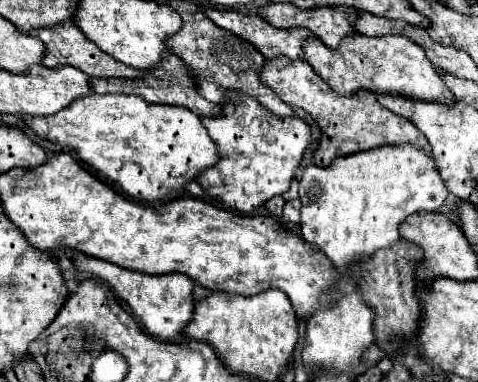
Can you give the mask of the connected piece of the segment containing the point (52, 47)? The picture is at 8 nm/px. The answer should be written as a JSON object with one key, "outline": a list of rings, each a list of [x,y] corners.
{"outline":[[[65,23],[53,29],[35,29],[31,31],[31,35],[37,35],[43,43],[45,43],[45,57],[43,57],[43,65],[47,67],[59,67],[59,65],[73,65],[77,69],[81,69],[83,73],[91,75],[91,77],[101,77],[101,79],[109,79],[109,77],[123,77],[123,79],[137,79],[143,77],[143,73],[139,69],[127,67],[123,63],[119,63],[117,59],[113,59],[111,55],[99,51],[99,47],[95,43],[91,43],[83,31],[77,25]]]}

